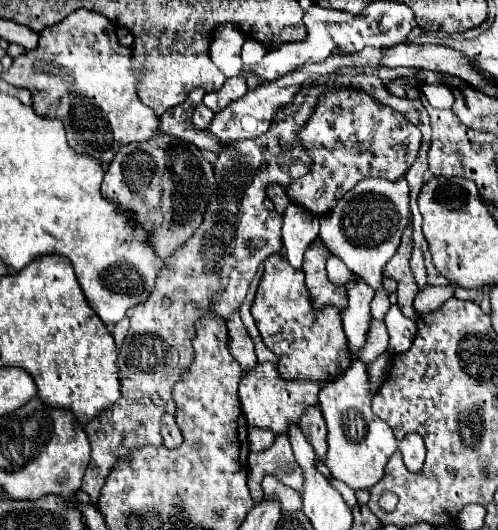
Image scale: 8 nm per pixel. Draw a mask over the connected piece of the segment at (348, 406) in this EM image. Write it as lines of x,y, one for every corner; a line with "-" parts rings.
353,360
341,376
323,386
319,392
319,408
327,422
329,444
325,466
333,478
345,482
353,490
371,490
383,478
385,464
395,450
401,451
404,463
411,472
419,472
426,458
426,448
420,435
412,433
400,441
395,440
393,430
371,412
371,400
375,396
373,390
367,364

